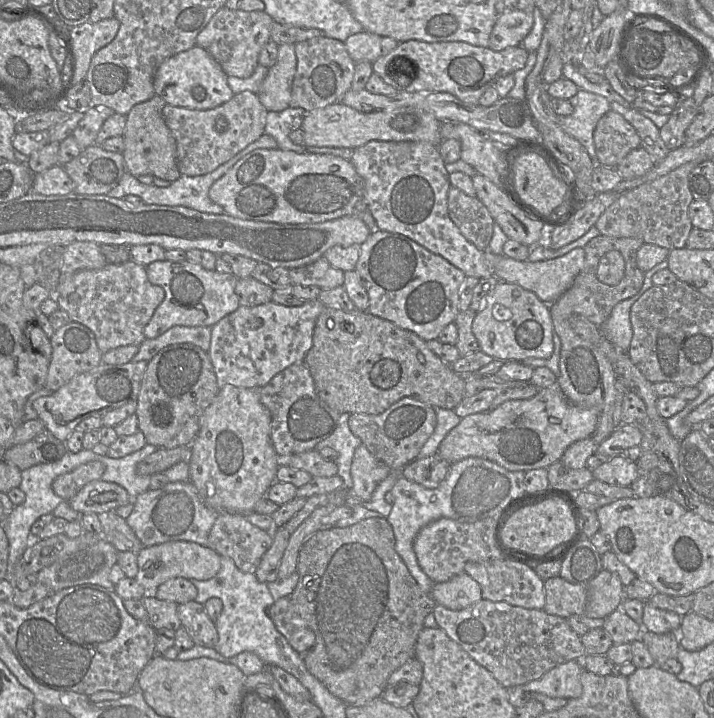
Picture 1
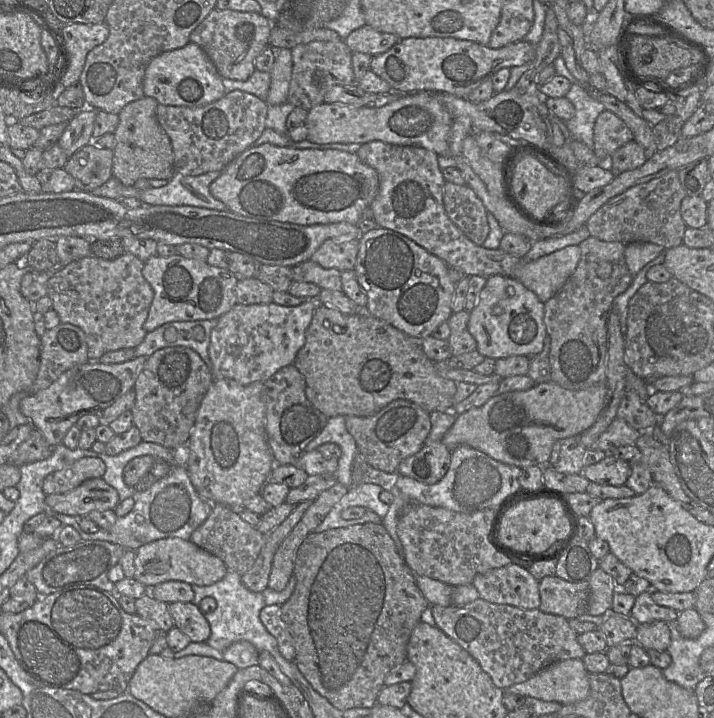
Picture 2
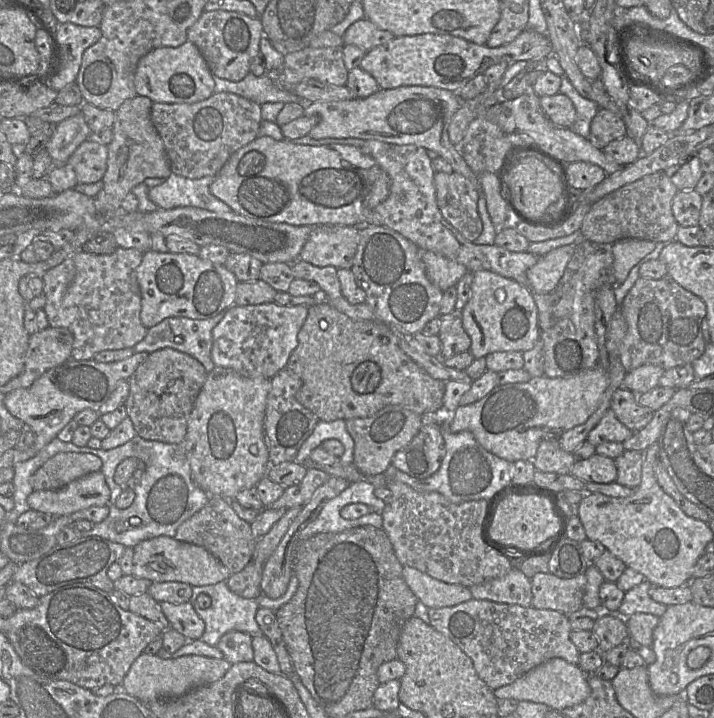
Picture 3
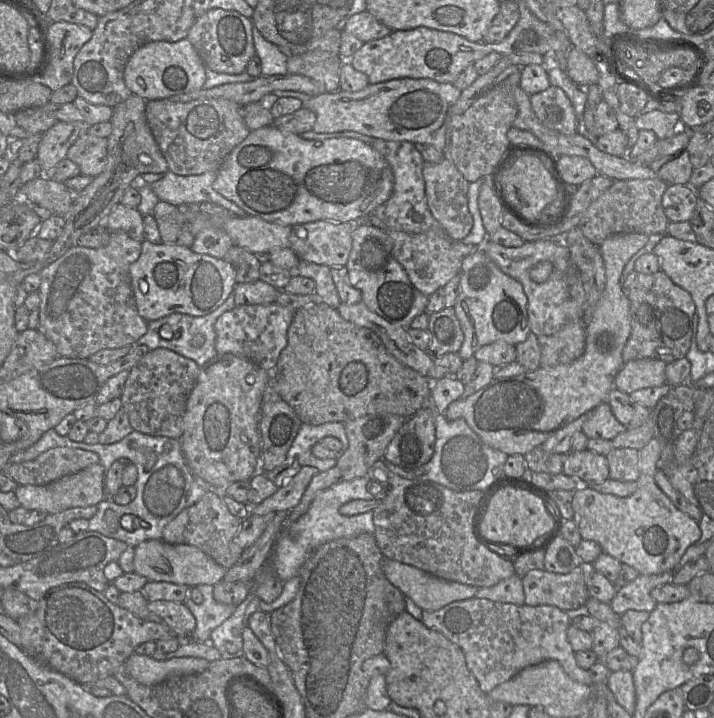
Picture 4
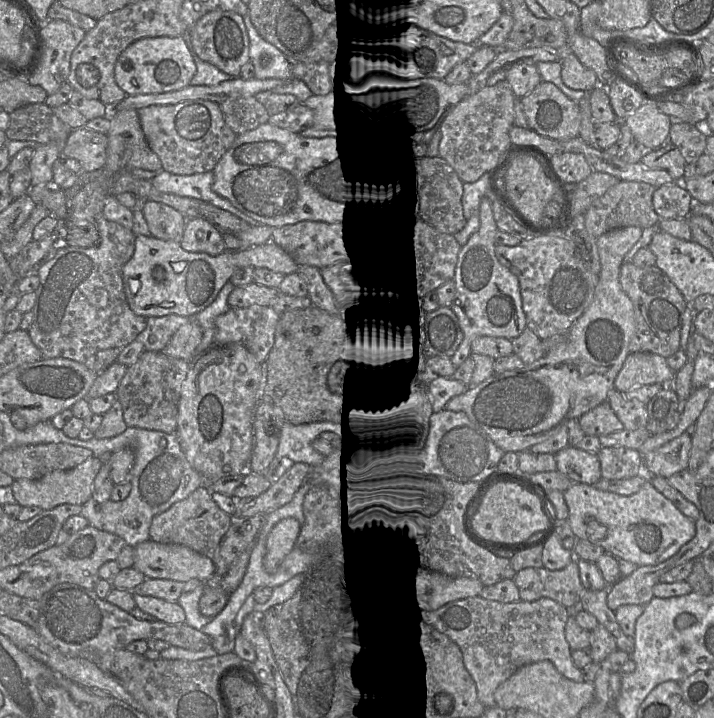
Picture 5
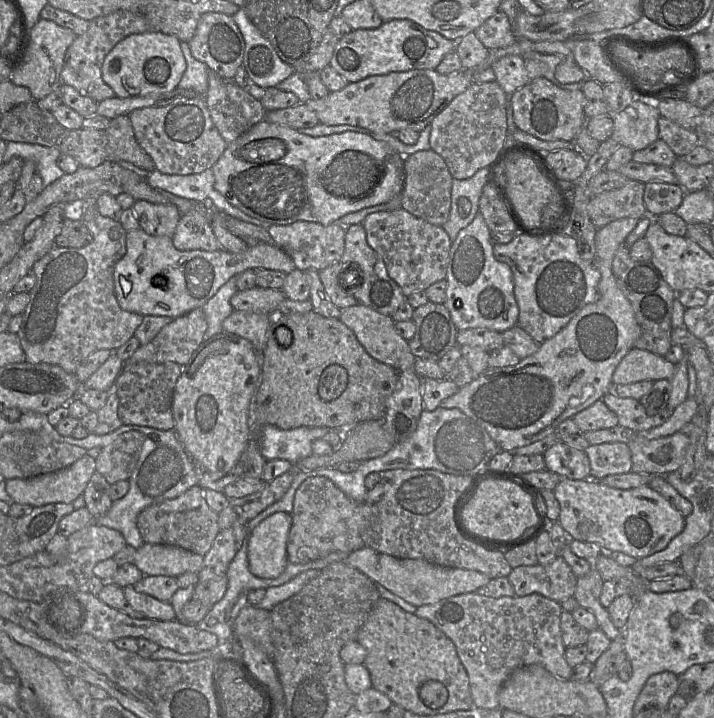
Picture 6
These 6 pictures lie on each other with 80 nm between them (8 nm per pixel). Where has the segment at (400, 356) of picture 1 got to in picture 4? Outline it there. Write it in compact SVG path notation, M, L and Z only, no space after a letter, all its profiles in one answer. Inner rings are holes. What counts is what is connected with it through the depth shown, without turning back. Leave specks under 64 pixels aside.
M322 302L295 311L287 332L287 345L271 372L271 383L303 424L346 423L374 414L408 418L430 402L432 381L392 356L370 329L345 320L337 309Z

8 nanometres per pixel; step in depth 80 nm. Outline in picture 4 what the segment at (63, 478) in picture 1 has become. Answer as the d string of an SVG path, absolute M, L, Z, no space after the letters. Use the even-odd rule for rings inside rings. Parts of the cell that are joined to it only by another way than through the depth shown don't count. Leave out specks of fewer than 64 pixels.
M55 447L41 453L30 461L9 462L3 468L2 473L18 485L41 486L97 463L100 463L100 459L94 452Z

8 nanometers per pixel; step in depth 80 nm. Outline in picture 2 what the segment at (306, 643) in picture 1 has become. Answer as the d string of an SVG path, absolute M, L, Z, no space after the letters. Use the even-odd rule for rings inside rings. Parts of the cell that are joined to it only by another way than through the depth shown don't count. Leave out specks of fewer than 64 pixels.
M266 605L260 611L259 617L268 632L277 640L282 656L289 661L294 661L294 639L287 624L281 618L281 605Z

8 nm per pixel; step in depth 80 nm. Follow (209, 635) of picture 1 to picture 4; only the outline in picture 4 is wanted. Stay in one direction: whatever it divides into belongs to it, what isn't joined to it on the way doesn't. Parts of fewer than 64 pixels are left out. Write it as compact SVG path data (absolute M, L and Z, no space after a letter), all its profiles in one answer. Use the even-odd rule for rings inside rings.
M148 601L148 609L157 614L181 639L191 639L196 627L196 619L184 603L174 601Z

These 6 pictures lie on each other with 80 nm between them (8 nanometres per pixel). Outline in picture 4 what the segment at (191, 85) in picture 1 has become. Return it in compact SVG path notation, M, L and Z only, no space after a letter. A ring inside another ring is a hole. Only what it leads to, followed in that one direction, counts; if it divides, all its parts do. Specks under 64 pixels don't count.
M186 39L177 42L153 41L140 46L124 68L124 82L134 95L147 101L167 99L204 88L206 67L192 44Z

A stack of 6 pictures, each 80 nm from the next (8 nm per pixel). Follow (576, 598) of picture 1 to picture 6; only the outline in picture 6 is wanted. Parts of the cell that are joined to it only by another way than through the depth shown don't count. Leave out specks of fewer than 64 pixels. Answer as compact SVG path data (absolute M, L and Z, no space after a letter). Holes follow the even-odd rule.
M560 556L547 565L513 568L507 578L518 597L540 594L559 603L573 597L577 586L577 577Z

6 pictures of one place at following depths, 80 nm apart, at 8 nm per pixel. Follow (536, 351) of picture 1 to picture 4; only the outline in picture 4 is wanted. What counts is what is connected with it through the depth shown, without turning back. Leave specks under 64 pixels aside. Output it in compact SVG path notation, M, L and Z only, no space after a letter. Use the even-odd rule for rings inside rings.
M482 249L462 259L459 277L460 292L453 309L464 335L457 352L461 359L474 357L475 352L486 344L504 341L515 346L526 339L530 333L527 297L518 281L502 272Z

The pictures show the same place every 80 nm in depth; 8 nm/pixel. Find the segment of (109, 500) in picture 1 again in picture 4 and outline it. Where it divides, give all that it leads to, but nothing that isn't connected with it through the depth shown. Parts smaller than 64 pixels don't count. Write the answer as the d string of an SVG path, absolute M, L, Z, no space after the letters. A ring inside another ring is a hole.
M92 464L74 474L64 476L46 485L18 485L14 493L20 506L27 510L43 510L48 514L58 513L75 507L96 506L104 500L104 467L100 464Z

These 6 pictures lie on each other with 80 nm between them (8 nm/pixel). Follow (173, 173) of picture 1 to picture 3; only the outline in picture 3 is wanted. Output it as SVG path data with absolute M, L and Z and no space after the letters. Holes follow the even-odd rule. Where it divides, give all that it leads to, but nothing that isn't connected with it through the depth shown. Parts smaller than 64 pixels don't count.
M137 94L124 101L115 111L113 137L107 145L107 169L101 180L103 186L93 198L96 211L101 216L112 215L132 188L145 179L167 179L172 173L164 143L151 121L152 104L148 97Z

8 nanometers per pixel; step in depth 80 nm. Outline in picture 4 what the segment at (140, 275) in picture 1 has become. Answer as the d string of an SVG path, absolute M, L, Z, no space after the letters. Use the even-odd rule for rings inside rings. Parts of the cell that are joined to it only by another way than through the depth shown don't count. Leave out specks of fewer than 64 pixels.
M110 231L110 238L107 245L101 248L86 248L81 246L71 247L60 258L58 258L56 261L49 264L39 272L39 275L41 277L41 284L37 291L40 296L40 304L38 307L39 325L37 330L53 342L57 349L59 357L66 357L71 359L86 359L103 349L132 346L140 337L142 337L147 332L147 321L140 316L136 307L129 271L130 265L139 258L140 254L141 242L136 241L124 232Z

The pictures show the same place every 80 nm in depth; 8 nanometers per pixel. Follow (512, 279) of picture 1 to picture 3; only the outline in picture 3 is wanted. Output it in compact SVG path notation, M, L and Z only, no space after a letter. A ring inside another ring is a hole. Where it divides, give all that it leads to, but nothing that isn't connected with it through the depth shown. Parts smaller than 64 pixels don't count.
M566 245L539 257L537 263L527 270L530 290L541 294L552 293L558 286L574 251L575 245Z

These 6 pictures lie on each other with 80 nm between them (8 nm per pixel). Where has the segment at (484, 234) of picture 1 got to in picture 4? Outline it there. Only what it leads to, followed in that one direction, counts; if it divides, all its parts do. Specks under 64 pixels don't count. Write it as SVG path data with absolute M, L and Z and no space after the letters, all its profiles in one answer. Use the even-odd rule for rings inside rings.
M443 158L440 163L425 162L422 169L425 194L433 217L441 224L446 234L454 240L462 240L471 231L473 218L468 209L469 182L452 161Z

